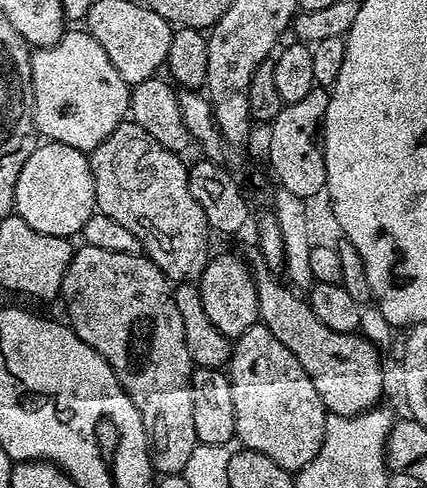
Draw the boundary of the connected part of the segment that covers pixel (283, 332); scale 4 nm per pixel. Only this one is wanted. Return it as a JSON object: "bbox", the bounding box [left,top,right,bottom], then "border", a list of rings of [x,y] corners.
{"bbox":[256,271,384,416],"border":[[[267,271],[256,272],[256,293],[258,294],[258,310],[260,311],[259,323],[264,324],[298,358],[298,366],[310,374],[310,382],[314,382],[314,390],[318,390],[318,398],[322,398],[325,412],[333,416],[356,416],[360,412],[367,412],[369,408],[377,407],[381,403],[380,395],[384,392],[384,368],[380,365],[381,349],[373,344],[367,336],[356,332],[335,332],[330,330],[314,314],[303,295],[297,294],[291,287],[283,288],[271,280]]]}

